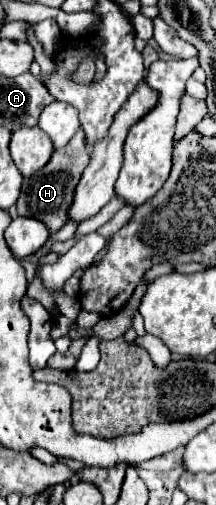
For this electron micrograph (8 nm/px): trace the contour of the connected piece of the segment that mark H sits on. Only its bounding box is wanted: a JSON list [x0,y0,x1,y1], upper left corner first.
[17,130,89,232]

